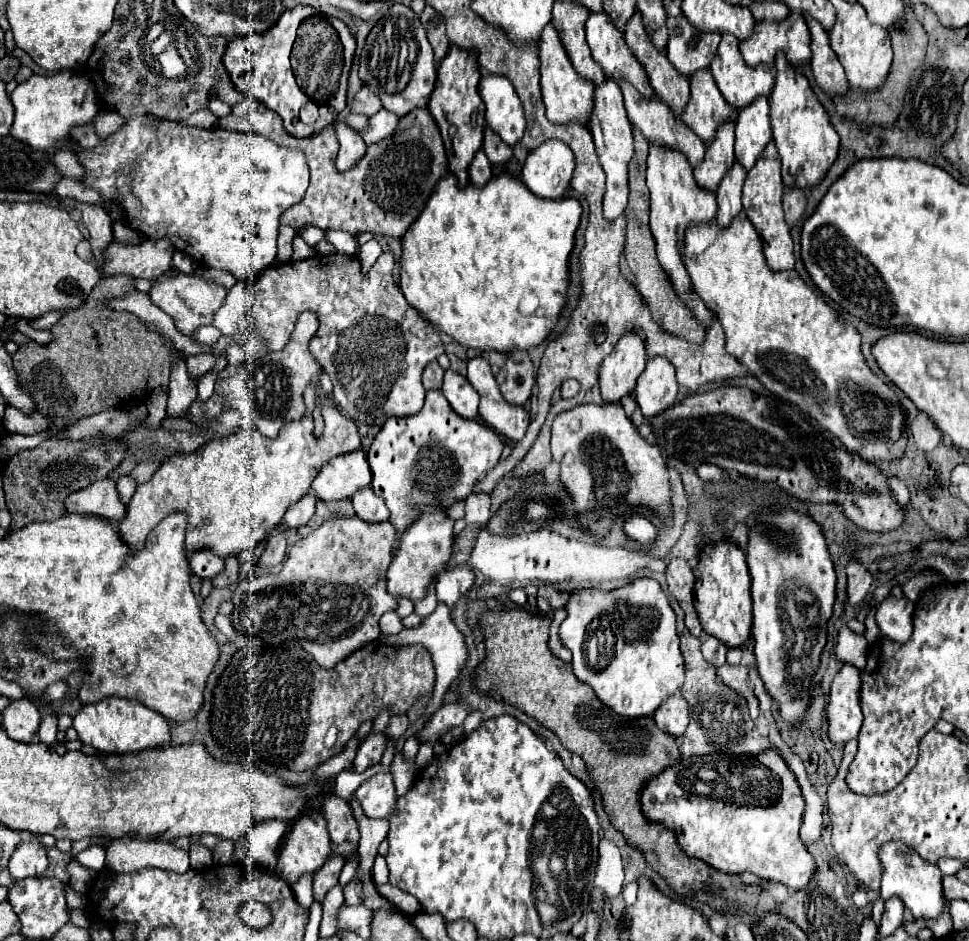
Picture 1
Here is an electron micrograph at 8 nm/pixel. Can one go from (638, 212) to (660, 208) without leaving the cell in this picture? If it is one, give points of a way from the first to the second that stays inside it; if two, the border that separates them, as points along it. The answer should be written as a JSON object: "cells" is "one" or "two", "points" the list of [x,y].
{"cells":"two","points":[[650,144],[646,160],[646,184],[650,191],[650,226],[656,241],[656,254],[659,263],[670,275],[672,286],[674,287]]}

